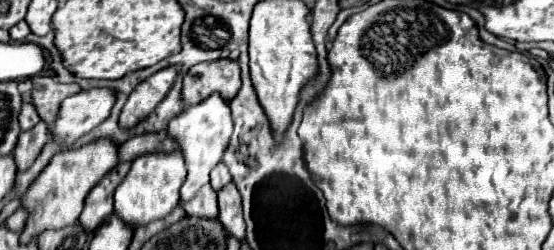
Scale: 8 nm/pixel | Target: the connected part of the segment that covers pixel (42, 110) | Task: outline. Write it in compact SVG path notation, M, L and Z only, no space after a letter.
M34 76L32 78L32 100L34 106L38 108L40 118L52 126L58 118L58 110L64 98L74 96L80 92L78 84L62 84L62 82L54 82L48 76Z

